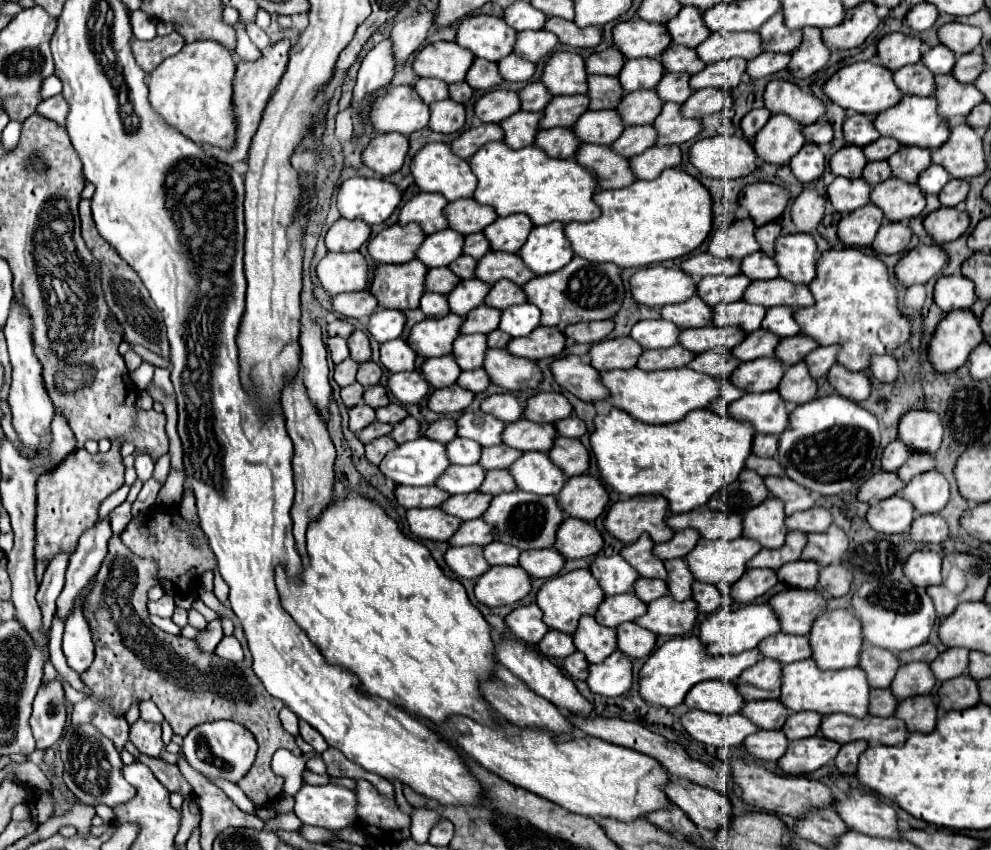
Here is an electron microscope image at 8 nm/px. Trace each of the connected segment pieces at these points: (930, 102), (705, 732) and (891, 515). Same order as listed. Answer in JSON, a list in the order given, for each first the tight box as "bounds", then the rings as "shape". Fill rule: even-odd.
[{"bounds":[874,96,950,148],"shape":[[[904,96],[896,108],[890,108],[888,112],[876,116],[874,124],[880,136],[892,136],[900,140],[904,146],[924,146],[924,148],[940,148],[950,138],[950,126],[946,118],[942,118],[938,112],[938,102],[934,96]]]},{"bounds":[682,710,760,748],"shape":[[[690,710],[688,714],[684,714],[682,726],[698,742],[718,748],[740,746],[750,734],[756,734],[760,730],[740,712],[732,716],[720,716],[702,710]]]},{"bounds":[868,496,916,534],"shape":[[[900,496],[880,500],[876,506],[868,510],[868,524],[872,524],[876,532],[884,534],[908,532],[914,518],[916,518],[916,508]]]}]

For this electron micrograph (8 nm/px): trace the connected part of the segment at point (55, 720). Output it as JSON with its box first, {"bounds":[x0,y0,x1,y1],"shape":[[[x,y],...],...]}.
{"bounds":[30,680,66,750],"shape":[[[54,680],[52,684],[40,686],[34,700],[34,712],[30,718],[36,748],[46,750],[54,746],[62,736],[64,722],[66,722],[66,706],[64,706],[62,684]]]}

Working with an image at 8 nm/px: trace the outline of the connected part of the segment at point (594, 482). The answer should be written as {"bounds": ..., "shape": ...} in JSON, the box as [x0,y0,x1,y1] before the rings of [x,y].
{"bounds":[558,474,610,522],"shape":[[[588,474],[568,478],[558,494],[560,508],[572,516],[586,522],[594,522],[608,506],[610,496],[604,484]]]}

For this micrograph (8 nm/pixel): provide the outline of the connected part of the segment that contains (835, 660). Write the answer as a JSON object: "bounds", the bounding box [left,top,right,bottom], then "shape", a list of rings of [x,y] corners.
{"bounds":[810,610,864,670],"shape":[[[832,610],[832,612],[820,614],[820,618],[814,620],[814,626],[810,630],[810,640],[814,648],[812,658],[822,670],[852,668],[852,666],[858,666],[860,662],[864,636],[862,636],[862,624],[852,610]]]}

